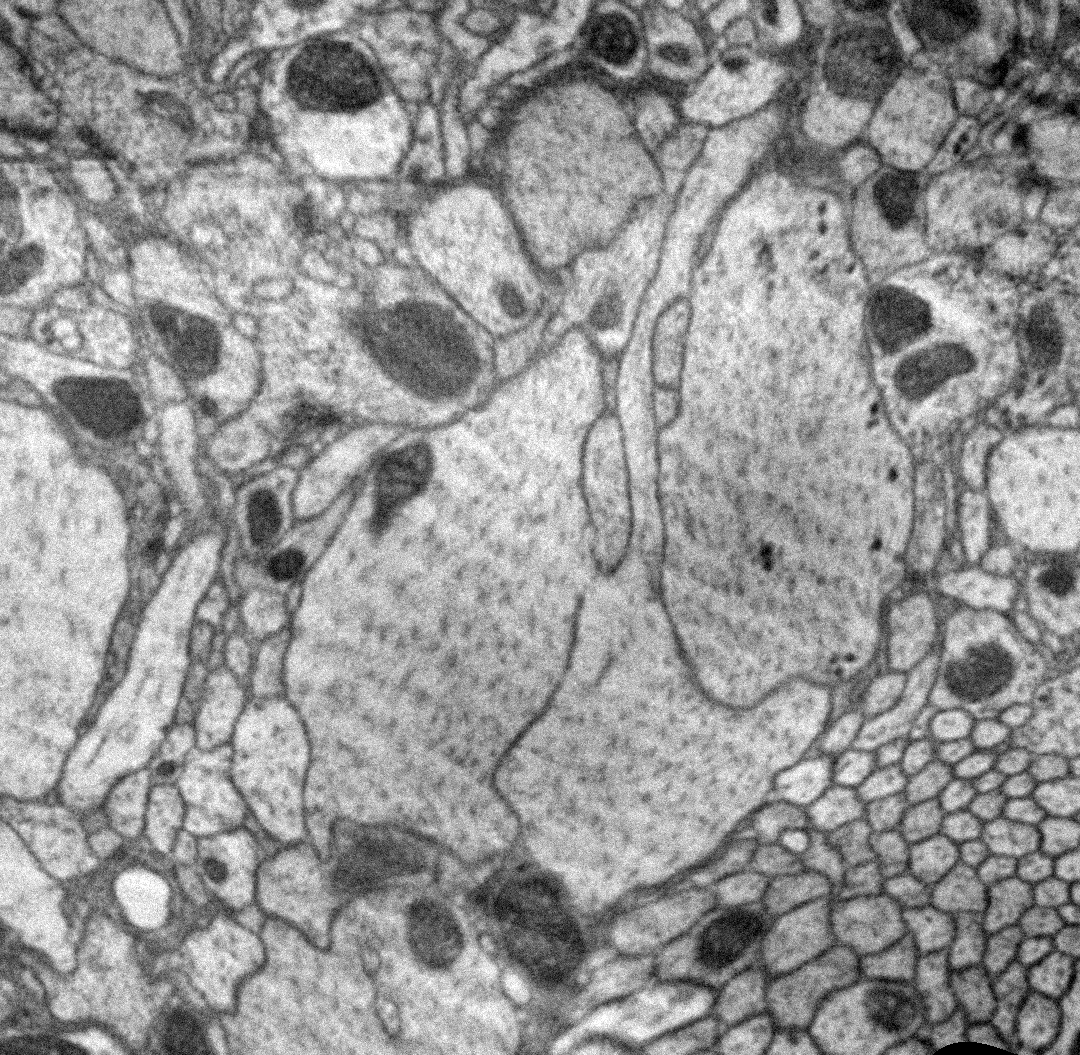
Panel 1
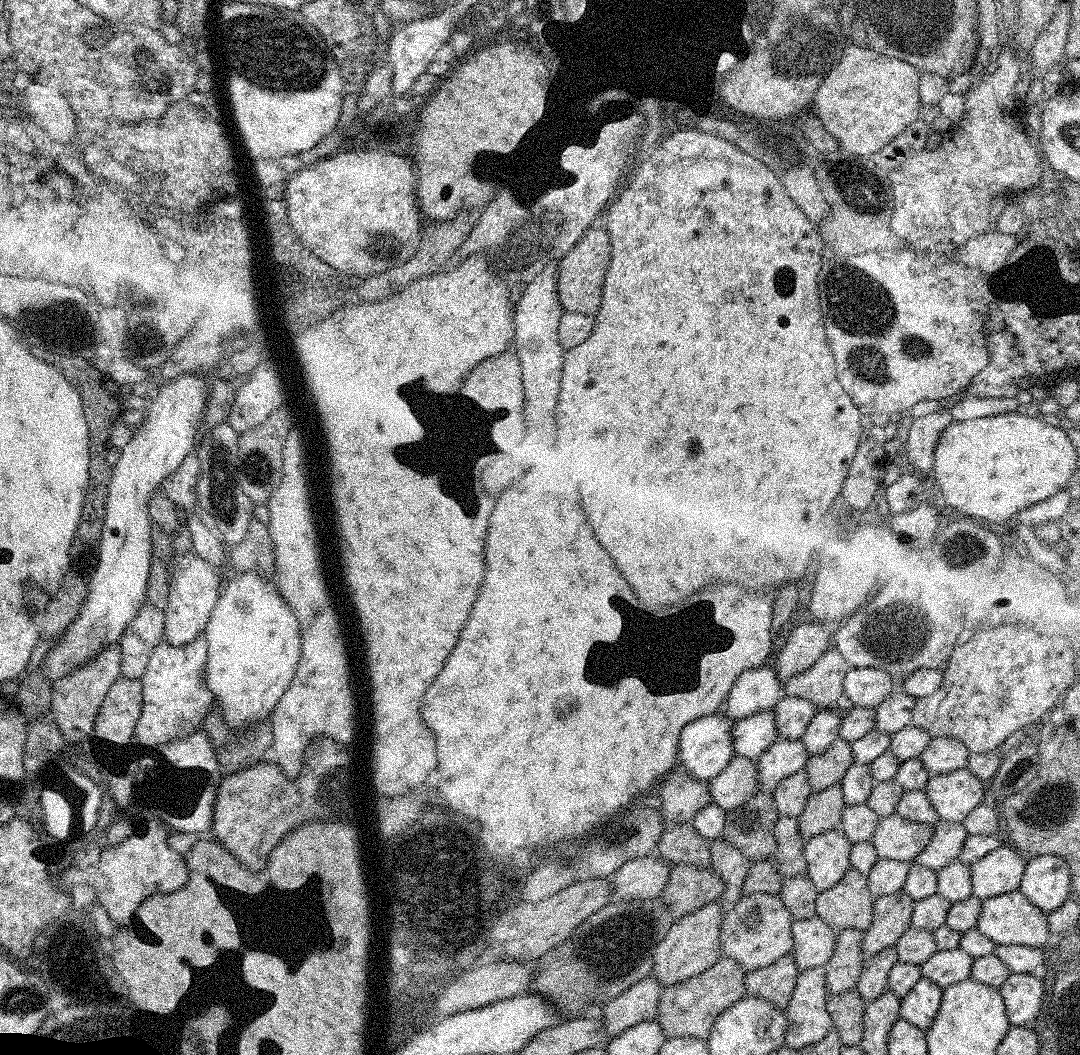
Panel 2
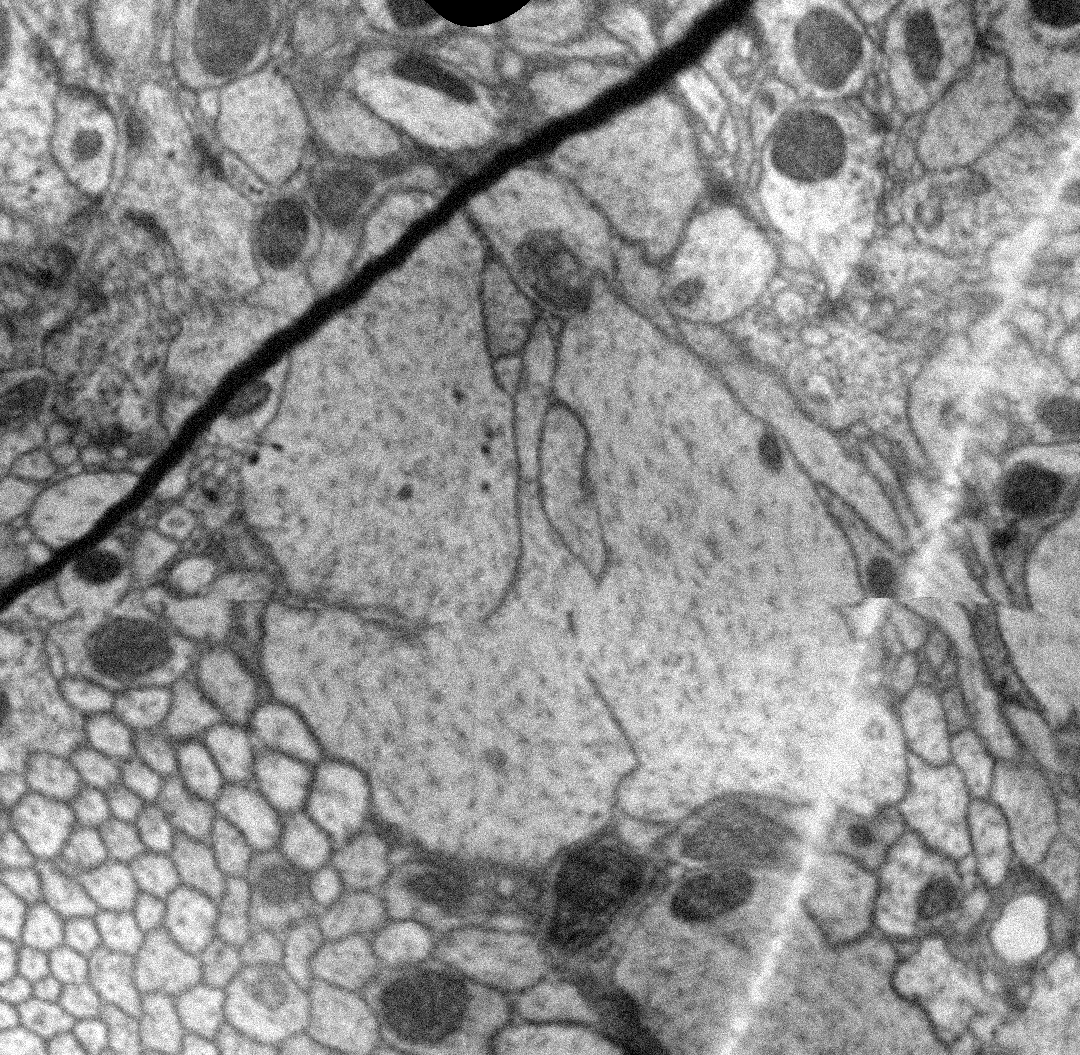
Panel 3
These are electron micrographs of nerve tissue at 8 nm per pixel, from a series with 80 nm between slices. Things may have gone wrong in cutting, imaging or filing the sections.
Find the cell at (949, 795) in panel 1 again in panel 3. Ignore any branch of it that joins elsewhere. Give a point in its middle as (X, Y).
(155, 833)

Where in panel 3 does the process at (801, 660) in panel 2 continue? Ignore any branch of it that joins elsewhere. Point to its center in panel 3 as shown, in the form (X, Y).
(219, 673)

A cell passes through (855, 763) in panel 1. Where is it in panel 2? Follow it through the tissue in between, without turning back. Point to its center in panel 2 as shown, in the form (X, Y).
(751, 737)

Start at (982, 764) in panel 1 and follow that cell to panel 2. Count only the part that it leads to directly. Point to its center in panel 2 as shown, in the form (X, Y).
(875, 744)

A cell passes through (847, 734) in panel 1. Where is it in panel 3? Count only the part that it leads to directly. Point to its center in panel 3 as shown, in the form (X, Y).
(280, 728)

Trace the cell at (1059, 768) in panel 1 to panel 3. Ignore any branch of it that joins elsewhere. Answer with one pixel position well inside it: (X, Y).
(53, 777)

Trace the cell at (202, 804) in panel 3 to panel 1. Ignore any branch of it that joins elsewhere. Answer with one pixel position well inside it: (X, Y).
(924, 786)

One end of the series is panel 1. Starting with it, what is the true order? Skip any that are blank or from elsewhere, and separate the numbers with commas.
1, 2, 3

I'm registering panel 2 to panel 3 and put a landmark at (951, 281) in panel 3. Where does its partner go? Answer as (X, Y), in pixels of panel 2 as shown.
(124, 151)

